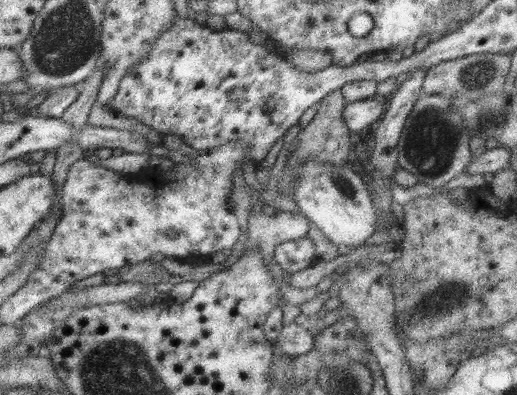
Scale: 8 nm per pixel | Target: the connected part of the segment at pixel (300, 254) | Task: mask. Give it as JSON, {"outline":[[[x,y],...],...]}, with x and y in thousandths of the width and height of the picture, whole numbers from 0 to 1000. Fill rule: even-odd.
{"outline":[[[592,592],[582,603],[545,613],[530,628],[528,676],[559,699],[567,689],[594,678],[613,658],[605,633],[605,613]]]}

